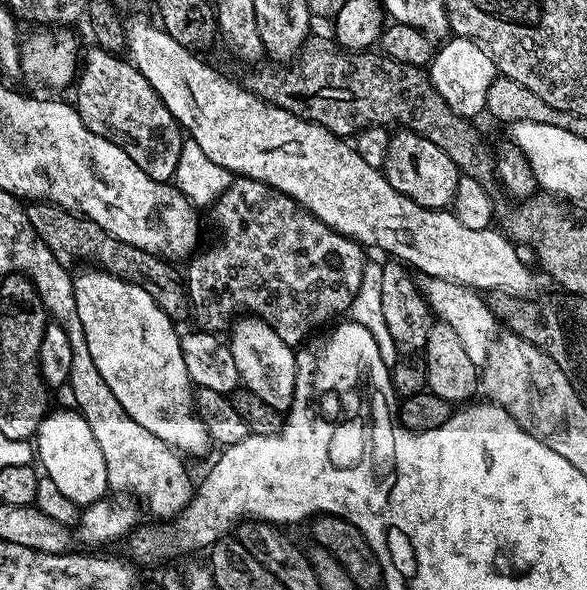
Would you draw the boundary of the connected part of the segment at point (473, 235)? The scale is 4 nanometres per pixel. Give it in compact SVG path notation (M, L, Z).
M137 17L130 25L124 26L123 32L128 60L132 61L143 79L151 83L182 130L192 141L199 143L199 147L203 147L203 155L207 155L211 163L219 163L238 177L250 177L262 185L278 189L313 213L327 227L344 237L350 237L362 247L390 253L393 256L390 258L404 263L418 274L458 281L468 289L484 291L489 295L505 292L509 296L532 298L537 293L535 291L541 285L540 279L533 274L535 272L532 268L519 263L515 255L516 244L504 232L497 230L496 233L493 227L474 231L471 227L463 227L463 223L459 223L451 211L419 207L419 203L395 191L384 172L371 167L371 163L357 154L356 148L348 140L336 137L313 121L291 115L291 111L283 111L278 105L264 101L256 92L249 90L248 93L243 86L228 81L207 62L200 61L197 58L200 56L194 50L183 47L183 43L175 43L175 39L171 39L171 35L167 35L160 24L153 22L152 25Z

